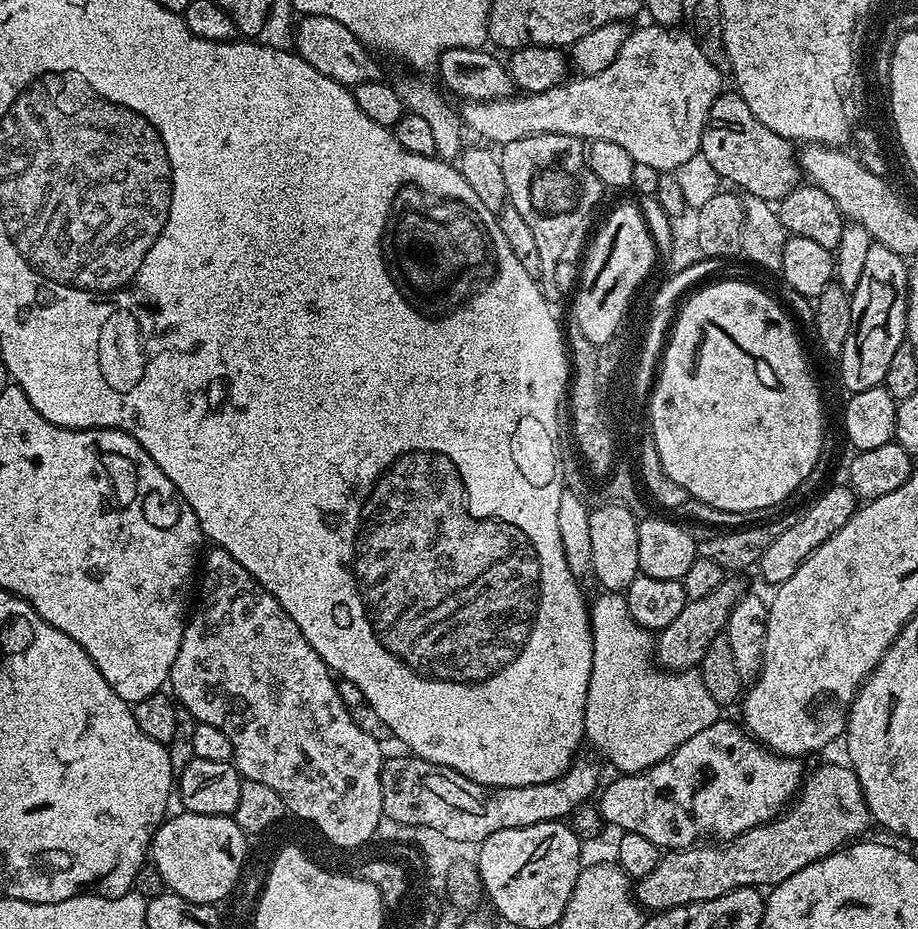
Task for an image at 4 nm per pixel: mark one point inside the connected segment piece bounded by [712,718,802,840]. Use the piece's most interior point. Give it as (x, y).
(758, 783)

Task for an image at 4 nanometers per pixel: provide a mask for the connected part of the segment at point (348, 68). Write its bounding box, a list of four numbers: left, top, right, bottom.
[294,16,381,86]

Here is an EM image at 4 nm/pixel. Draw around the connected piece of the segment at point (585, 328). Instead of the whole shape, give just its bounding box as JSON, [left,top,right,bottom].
[574,203,658,346]

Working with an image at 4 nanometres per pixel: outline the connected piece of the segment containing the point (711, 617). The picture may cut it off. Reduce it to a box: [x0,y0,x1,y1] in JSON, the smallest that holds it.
[654,578,746,672]

